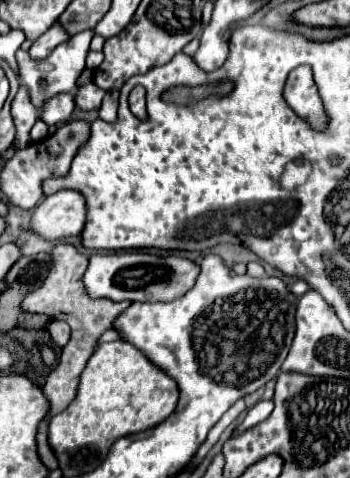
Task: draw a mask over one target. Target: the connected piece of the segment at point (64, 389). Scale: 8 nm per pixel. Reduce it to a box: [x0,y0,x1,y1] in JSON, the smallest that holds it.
[21,243,129,417]

